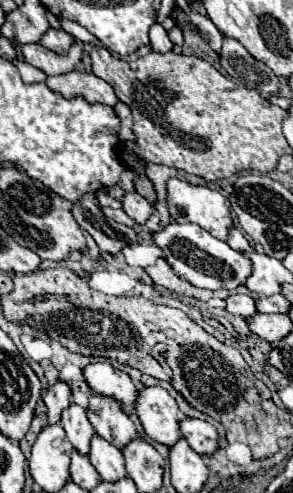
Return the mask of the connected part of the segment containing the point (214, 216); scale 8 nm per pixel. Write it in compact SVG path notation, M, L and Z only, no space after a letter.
M168 181L168 209L178 223L198 223L220 241L228 241L232 213L228 199L206 185L190 185L188 181Z

